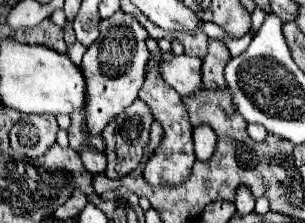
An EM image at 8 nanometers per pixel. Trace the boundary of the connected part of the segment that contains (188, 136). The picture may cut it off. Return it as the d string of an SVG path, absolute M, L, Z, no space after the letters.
M150 68L150 72L146 74L146 82L140 90L140 98L150 106L150 110L154 112L154 118L164 128L164 138L162 138L160 146L154 150L154 154L146 162L146 168L144 168L146 182L150 186L178 186L178 184L184 184L186 178L192 172L192 166L196 162L196 154L194 154L194 144L192 144L194 126L190 124L190 118L188 118L186 106L182 102L182 96L172 86L168 86L162 80L162 76L158 76L158 68Z

